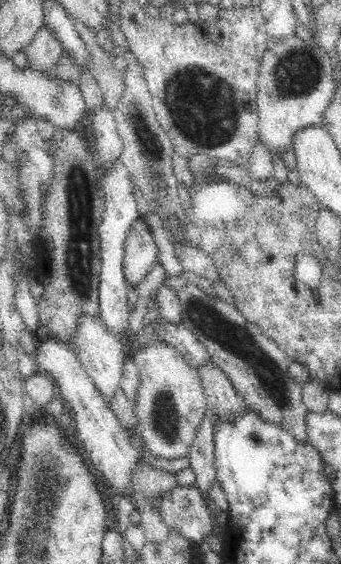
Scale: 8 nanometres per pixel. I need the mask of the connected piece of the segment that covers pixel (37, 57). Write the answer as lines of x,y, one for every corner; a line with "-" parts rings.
44,25
24,51
30,67
40,71
52,71
65,49
56,34

